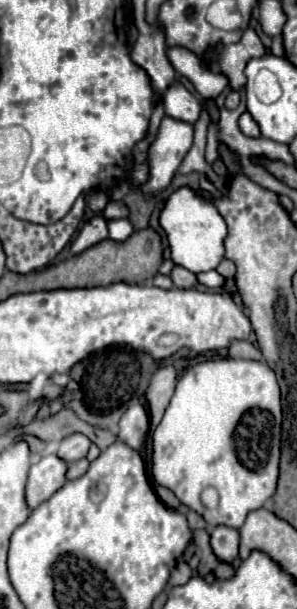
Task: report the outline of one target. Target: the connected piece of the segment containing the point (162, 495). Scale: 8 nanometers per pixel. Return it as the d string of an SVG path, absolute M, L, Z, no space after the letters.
M155 485L155 493L159 495L159 499L161 499L165 505L169 505L169 507L173 507L173 509L177 509L177 507L181 505L181 501L175 497L175 493L173 493L171 489L167 489L167 487Z

